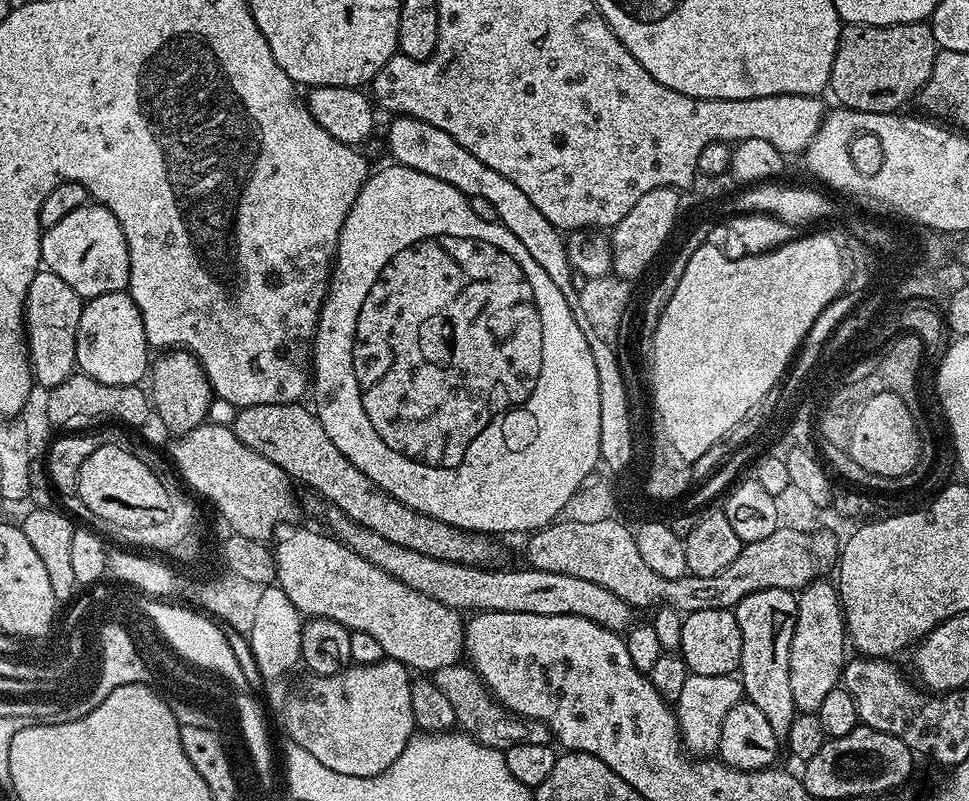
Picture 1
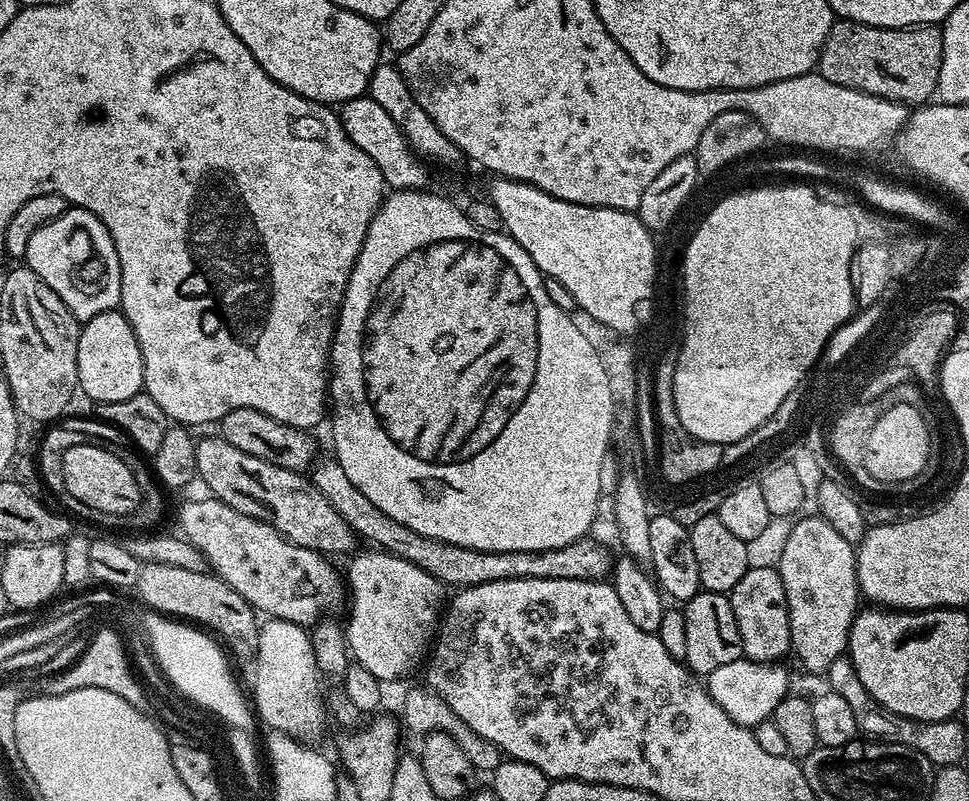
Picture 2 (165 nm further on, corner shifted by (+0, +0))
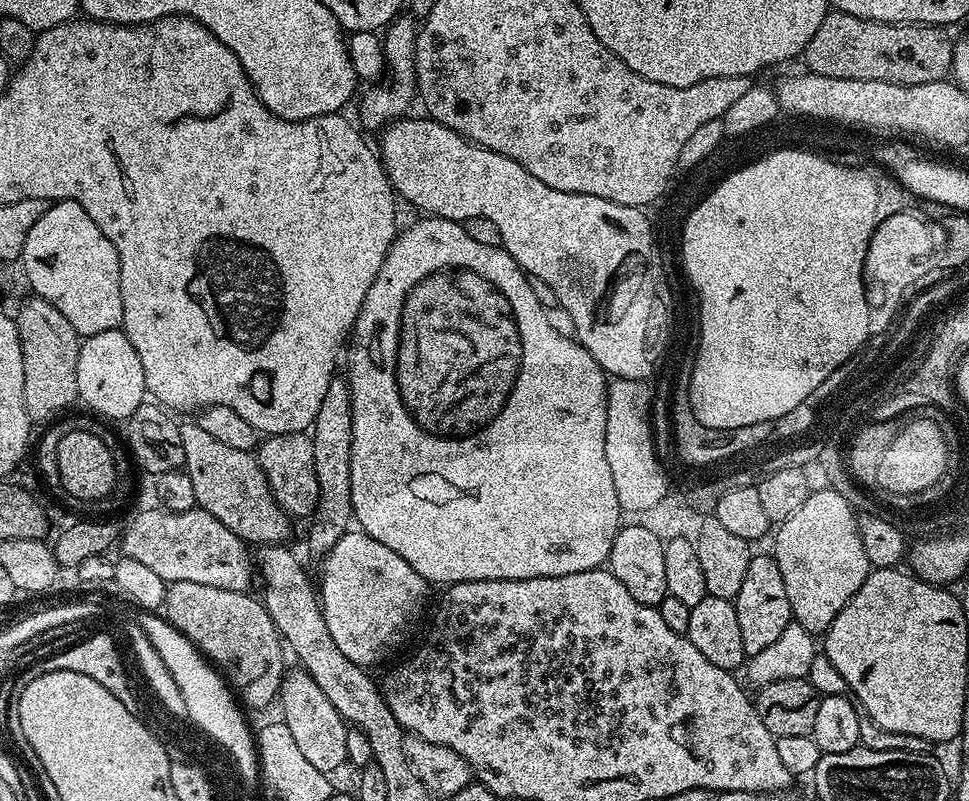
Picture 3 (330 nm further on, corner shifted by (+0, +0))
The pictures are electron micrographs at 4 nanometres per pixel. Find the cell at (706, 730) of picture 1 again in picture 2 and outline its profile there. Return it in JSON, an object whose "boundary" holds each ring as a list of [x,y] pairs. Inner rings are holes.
{"boundary":[[[747,658],[726,662],[726,666],[718,666],[718,670],[707,673],[706,687],[710,698],[714,698],[734,722],[743,728],[755,729],[763,720],[771,720],[778,702],[789,695],[788,672],[784,666],[780,662],[759,664]]]}

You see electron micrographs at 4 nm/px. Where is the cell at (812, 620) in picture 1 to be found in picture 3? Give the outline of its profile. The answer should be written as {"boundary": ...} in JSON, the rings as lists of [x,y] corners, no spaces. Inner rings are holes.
{"boundary":[[[828,487],[809,492],[802,507],[779,524],[775,532],[774,555],[778,570],[782,570],[782,582],[786,582],[793,621],[806,626],[810,633],[823,634],[838,618],[842,606],[858,594],[870,571],[866,550],[862,550],[858,512]]]}

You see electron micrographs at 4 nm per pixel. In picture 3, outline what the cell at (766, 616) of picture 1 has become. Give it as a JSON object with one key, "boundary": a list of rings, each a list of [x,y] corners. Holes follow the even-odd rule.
{"boundary":[[[753,555],[750,566],[746,566],[746,578],[742,581],[742,590],[738,590],[735,598],[738,627],[742,630],[742,646],[745,657],[758,654],[758,650],[766,650],[782,638],[782,630],[793,623],[790,610],[790,598],[786,598],[786,582],[782,582],[782,570],[778,570],[775,555]]]}

